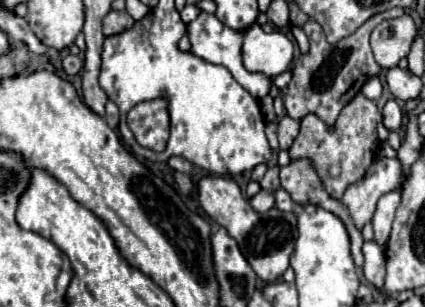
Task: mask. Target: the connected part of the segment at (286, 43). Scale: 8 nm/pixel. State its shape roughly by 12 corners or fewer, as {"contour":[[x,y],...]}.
{"contour":[[260,25],[244,33],[244,67],[268,79],[288,71],[294,45]]}

